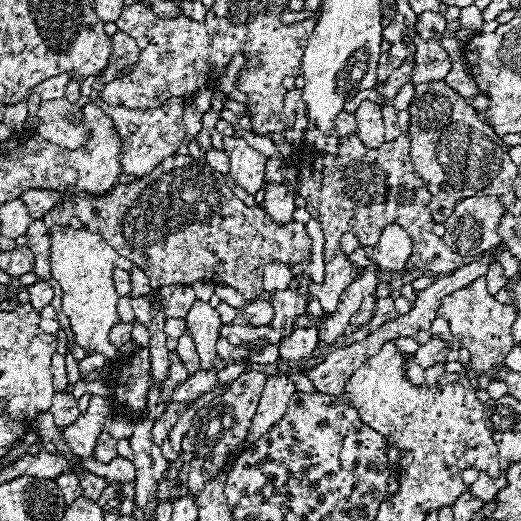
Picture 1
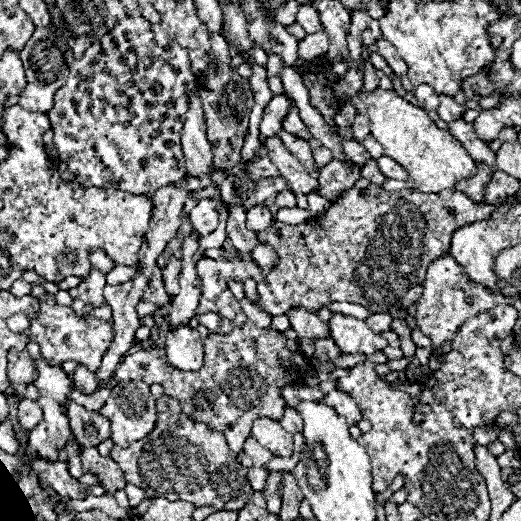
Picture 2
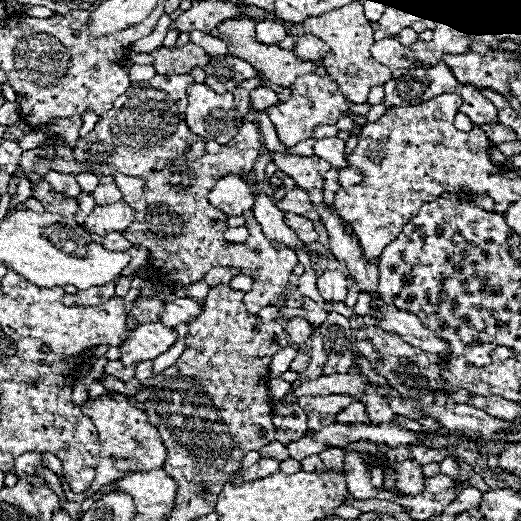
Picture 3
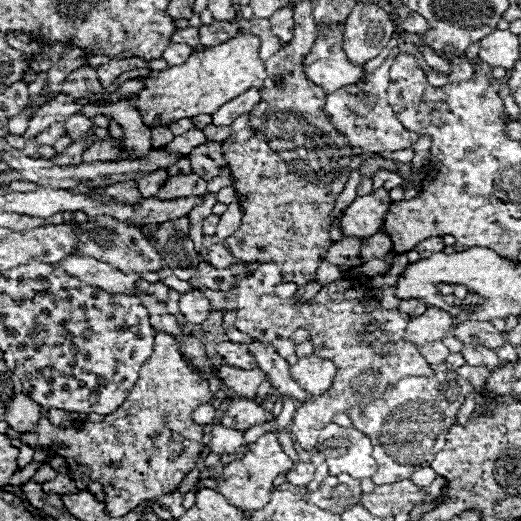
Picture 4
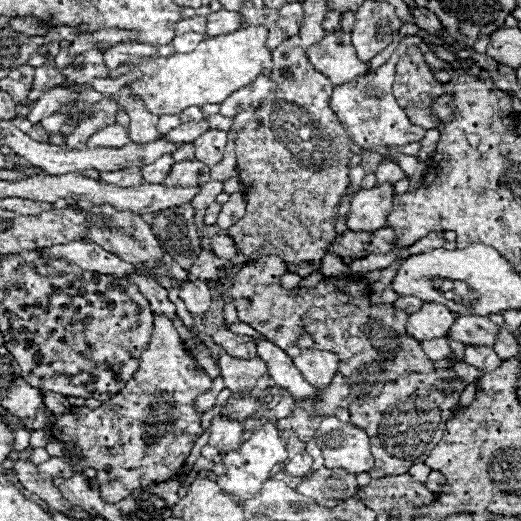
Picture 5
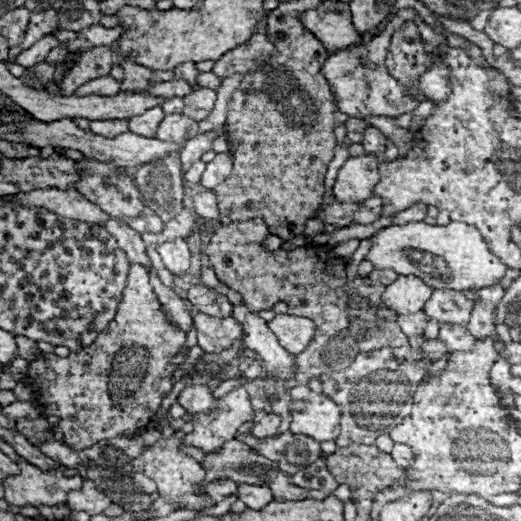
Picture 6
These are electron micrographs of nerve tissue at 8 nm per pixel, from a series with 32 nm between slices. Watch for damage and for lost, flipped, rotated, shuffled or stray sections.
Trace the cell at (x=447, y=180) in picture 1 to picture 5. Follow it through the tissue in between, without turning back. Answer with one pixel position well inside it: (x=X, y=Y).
(x=406, y=421)

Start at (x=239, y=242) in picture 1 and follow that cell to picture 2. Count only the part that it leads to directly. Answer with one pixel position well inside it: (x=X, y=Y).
(x=364, y=250)

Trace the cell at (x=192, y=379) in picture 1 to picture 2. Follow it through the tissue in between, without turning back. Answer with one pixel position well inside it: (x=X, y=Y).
(x=278, y=110)

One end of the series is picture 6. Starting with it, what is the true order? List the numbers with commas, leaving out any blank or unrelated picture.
6, 5, 4, 3, 2, 1

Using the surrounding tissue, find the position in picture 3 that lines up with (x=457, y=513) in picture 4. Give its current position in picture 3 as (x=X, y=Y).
(x=115, y=31)

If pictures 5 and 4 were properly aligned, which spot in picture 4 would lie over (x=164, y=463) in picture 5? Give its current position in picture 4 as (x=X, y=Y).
(x=168, y=475)

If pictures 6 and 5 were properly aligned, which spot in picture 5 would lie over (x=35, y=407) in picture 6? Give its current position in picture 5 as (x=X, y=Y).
(x=68, y=461)

